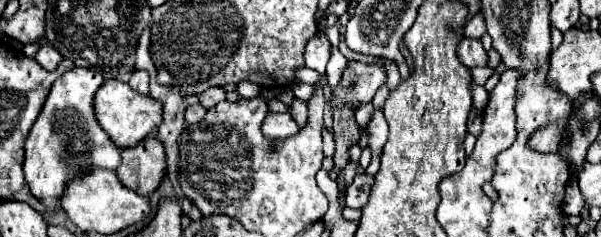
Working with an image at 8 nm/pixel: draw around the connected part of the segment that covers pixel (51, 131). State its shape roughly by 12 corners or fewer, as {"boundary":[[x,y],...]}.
{"boundary":[[59,76],[25,140],[25,180],[49,210],[65,180],[115,170],[97,126],[103,76]]}

